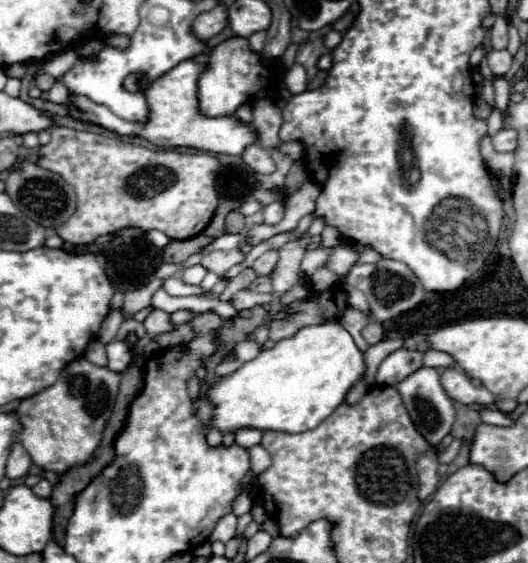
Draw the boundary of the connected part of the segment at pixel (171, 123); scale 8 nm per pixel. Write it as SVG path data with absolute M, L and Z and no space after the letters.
M187 59L187 61L181 61L179 65L175 65L173 69L169 69L167 73L163 73L161 77L157 77L155 81L151 81L149 85L143 85L143 79L145 79L143 73L127 75L123 81L123 87L131 93L141 91L149 105L149 115L143 123L141 121L125 121L121 117L117 117L115 113L111 113L107 107L93 103L85 95L71 93L65 105L69 109L69 115L79 121L89 121L89 123L101 125L105 129L115 131L117 135L127 135L127 137L137 135L137 137L151 141L157 147L165 147L165 149L191 147L191 149L201 149L201 151L209 151L209 153L241 155L243 149L255 141L255 131L253 131L253 127L241 125L235 117L203 117L199 113L199 109L197 109L197 79L203 69L205 69L205 65L199 65L191 59Z

